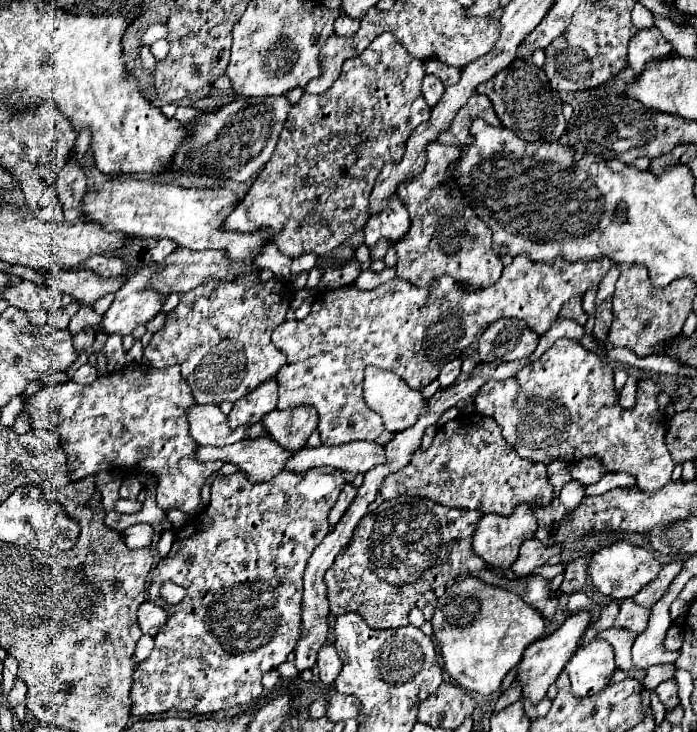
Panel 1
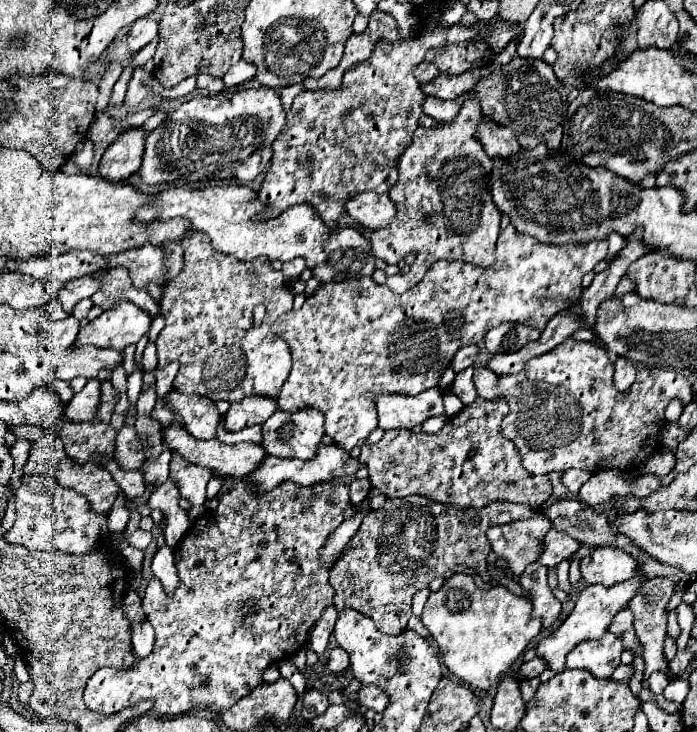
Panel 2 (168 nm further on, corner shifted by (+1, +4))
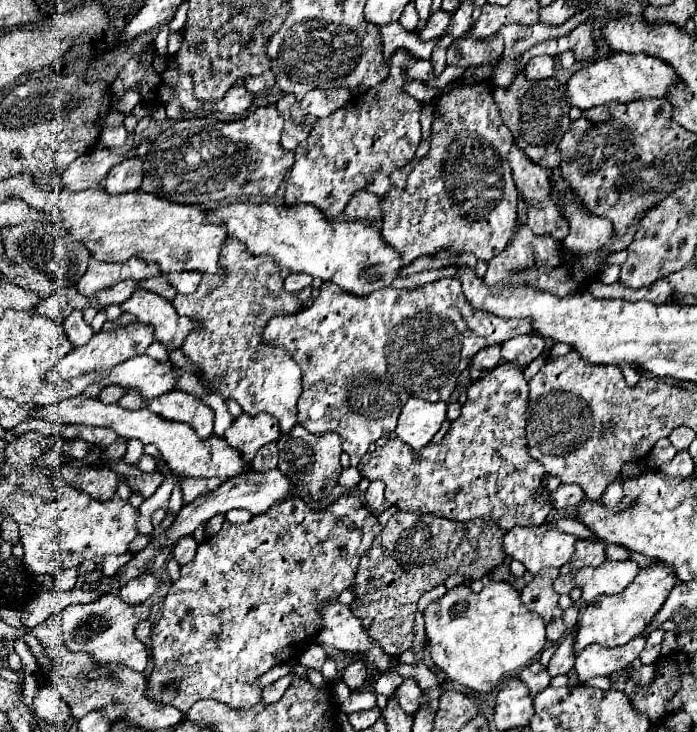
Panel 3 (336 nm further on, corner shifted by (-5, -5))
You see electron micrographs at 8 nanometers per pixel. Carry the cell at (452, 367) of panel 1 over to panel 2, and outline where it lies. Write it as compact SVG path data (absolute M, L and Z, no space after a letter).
M469 345L469 347L465 347L465 349L459 349L457 355L455 355L453 361L451 361L451 369L453 369L455 373L461 373L463 369L467 369L469 365L473 365L475 353L477 353L477 345Z

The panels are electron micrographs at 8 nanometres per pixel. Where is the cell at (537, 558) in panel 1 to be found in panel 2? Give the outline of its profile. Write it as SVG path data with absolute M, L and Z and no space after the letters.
M555 529L547 531L541 545L543 545L543 551L541 551L537 561L539 561L539 565L545 565L545 567L551 567L551 565L561 563L563 559L569 559L581 547L567 533L561 533L561 531L555 531Z

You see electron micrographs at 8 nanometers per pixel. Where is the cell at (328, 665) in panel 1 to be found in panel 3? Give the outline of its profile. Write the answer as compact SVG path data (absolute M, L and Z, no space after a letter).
M355 660L345 668L343 674L343 682L351 688L351 690L359 690L365 682L367 682L367 666L363 660Z

